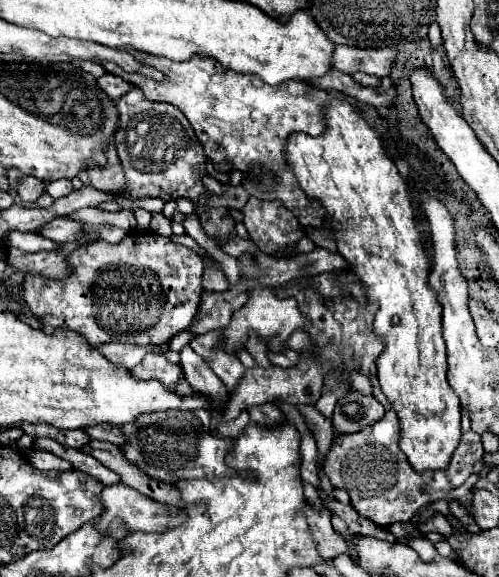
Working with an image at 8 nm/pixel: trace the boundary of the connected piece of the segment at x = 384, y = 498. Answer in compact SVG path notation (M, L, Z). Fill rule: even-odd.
M387 411L383 419L365 431L337 435L335 445L327 453L323 471L333 487L345 489L349 493L353 509L379 527L389 527L399 521L407 523L413 513L449 497L449 491L453 489L447 471L417 473L409 465L405 453L399 447L399 419L395 411Z

